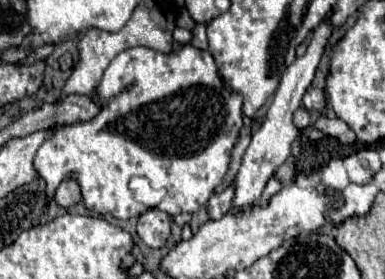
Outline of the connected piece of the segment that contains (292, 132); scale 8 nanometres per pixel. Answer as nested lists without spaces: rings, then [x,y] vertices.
[[[321,21],[321,25],[315,29],[313,33],[313,41],[309,43],[307,47],[307,53],[299,59],[295,59],[287,71],[283,73],[281,77],[281,83],[279,83],[279,89],[275,93],[275,99],[267,111],[267,119],[265,123],[259,127],[259,131],[253,133],[253,139],[243,155],[243,163],[241,163],[241,169],[235,177],[235,201],[233,201],[233,209],[245,209],[253,203],[259,201],[267,181],[273,177],[273,173],[277,171],[279,165],[283,165],[291,153],[291,143],[295,141],[295,137],[301,133],[299,129],[295,129],[295,125],[291,125],[291,117],[293,113],[301,107],[301,97],[305,93],[305,89],[311,85],[313,81],[313,75],[315,75],[315,69],[321,61],[321,55],[323,55],[323,49],[327,45],[327,39],[331,37],[331,27],[327,25],[327,21]]]

